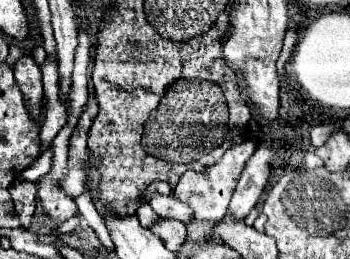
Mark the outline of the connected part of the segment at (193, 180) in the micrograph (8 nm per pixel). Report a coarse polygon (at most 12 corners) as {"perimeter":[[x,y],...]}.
{"perimeter":[[254,140],[234,144],[204,172],[188,170],[172,192],[192,220],[220,220]]}

